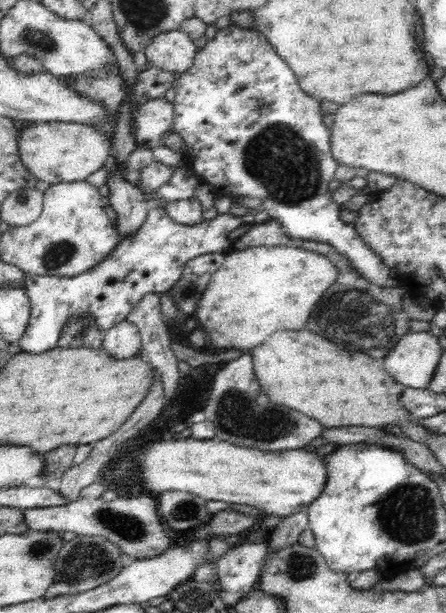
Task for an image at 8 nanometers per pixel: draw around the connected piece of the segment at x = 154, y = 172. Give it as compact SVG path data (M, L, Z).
M153 161L149 166L145 166L145 168L140 170L139 181L136 187L145 193L153 208L165 209L167 207L168 202L161 199L159 190L163 184L169 182L173 169L173 167L166 164Z

